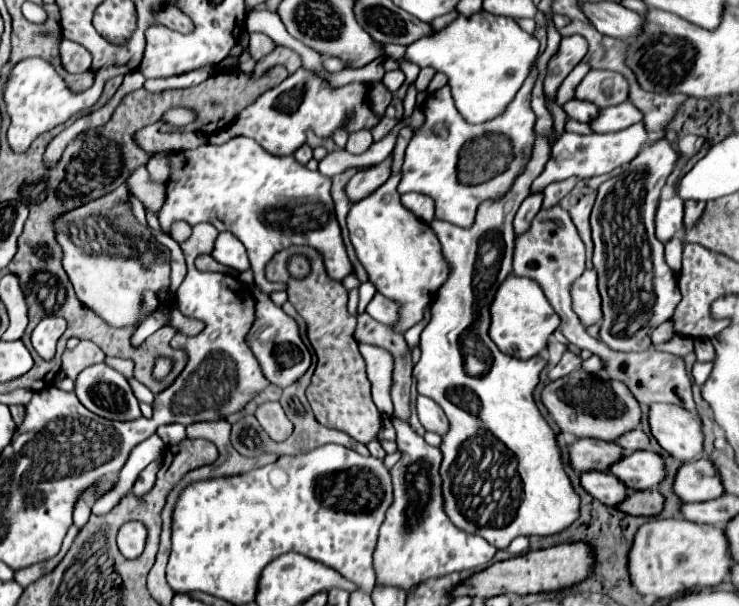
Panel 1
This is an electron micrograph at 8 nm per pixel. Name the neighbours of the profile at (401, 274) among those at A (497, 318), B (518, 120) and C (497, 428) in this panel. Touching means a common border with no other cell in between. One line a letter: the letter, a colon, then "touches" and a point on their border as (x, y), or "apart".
A: apart
B: touches (398, 184)
C: touches (447, 262)

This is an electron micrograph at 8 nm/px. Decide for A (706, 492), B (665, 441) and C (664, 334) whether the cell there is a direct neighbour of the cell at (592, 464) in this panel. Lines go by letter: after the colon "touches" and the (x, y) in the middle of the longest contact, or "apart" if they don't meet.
A: apart
B: apart
C: apart

